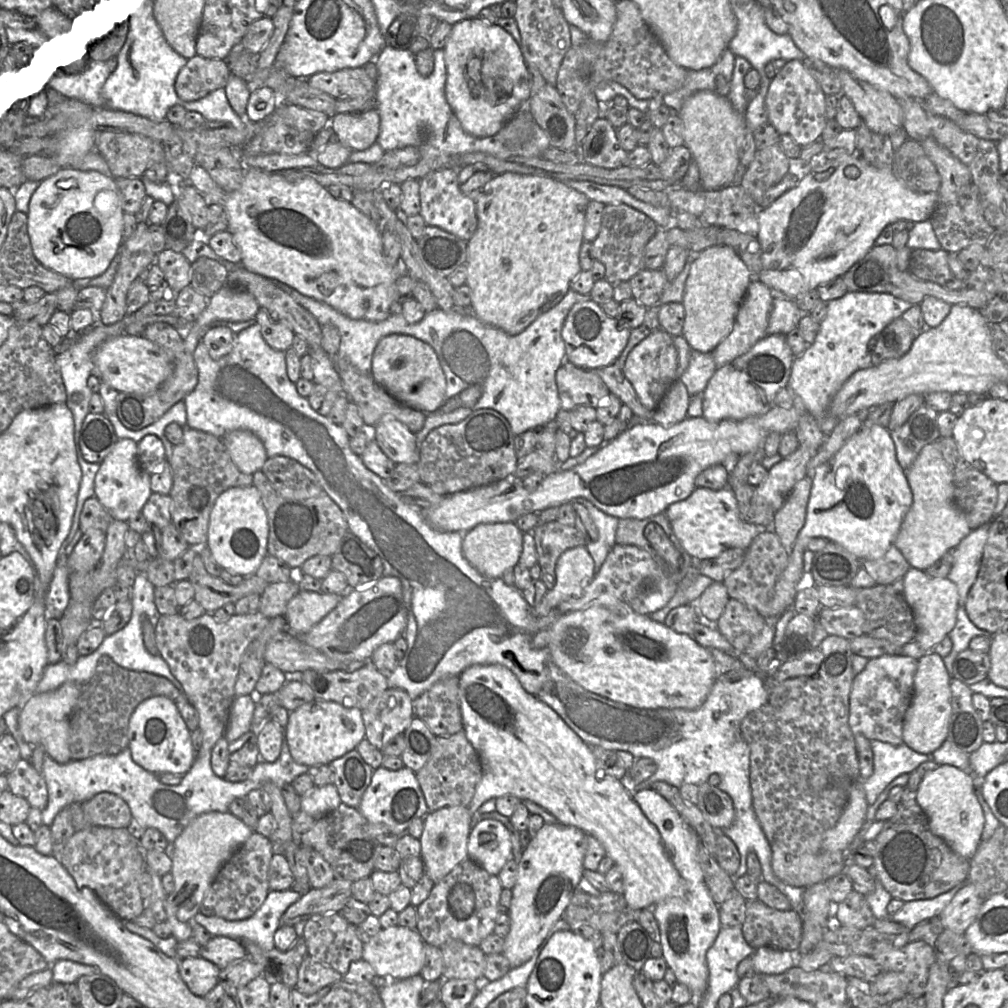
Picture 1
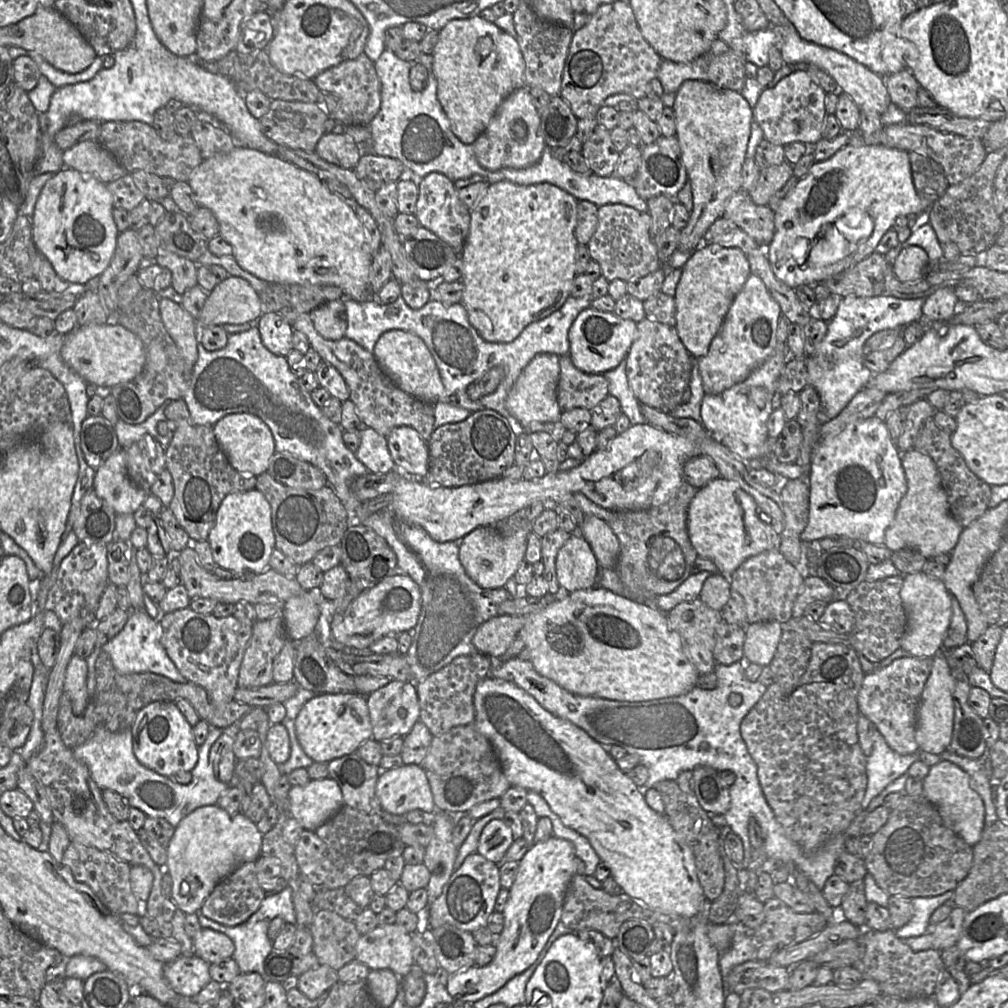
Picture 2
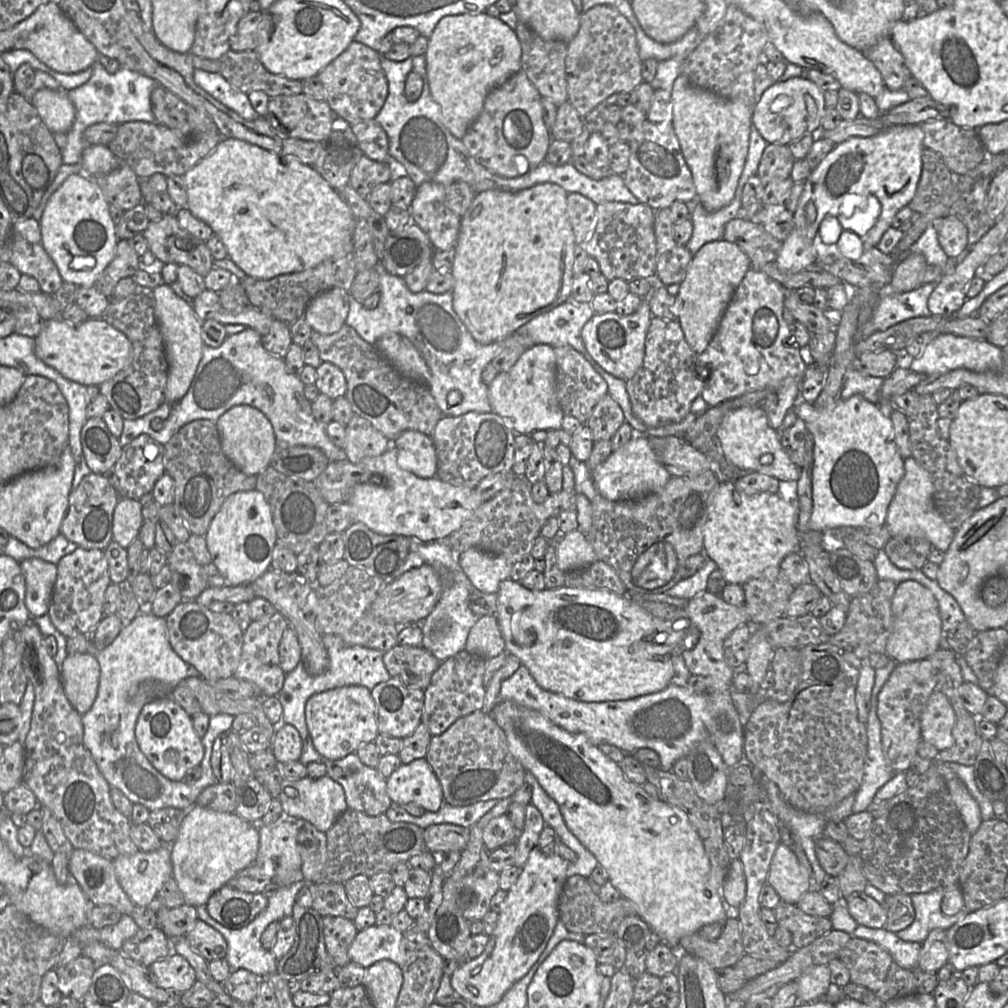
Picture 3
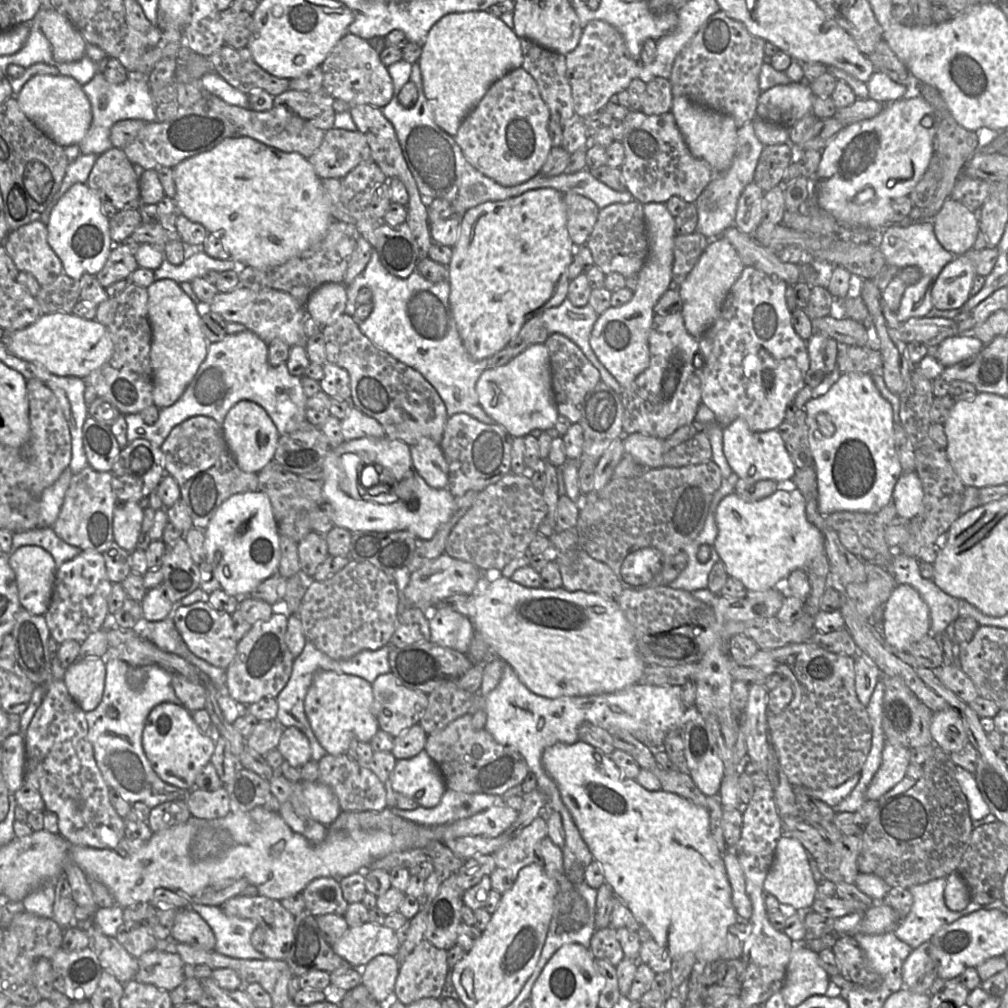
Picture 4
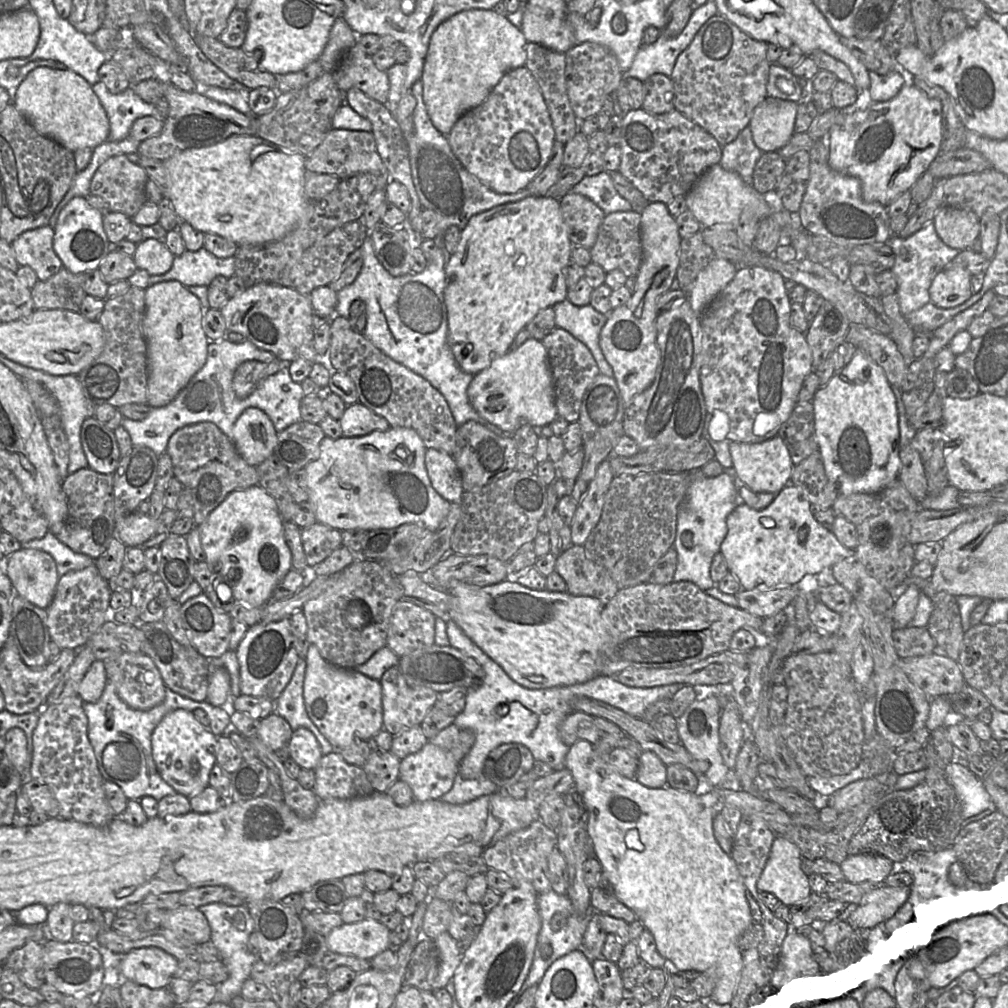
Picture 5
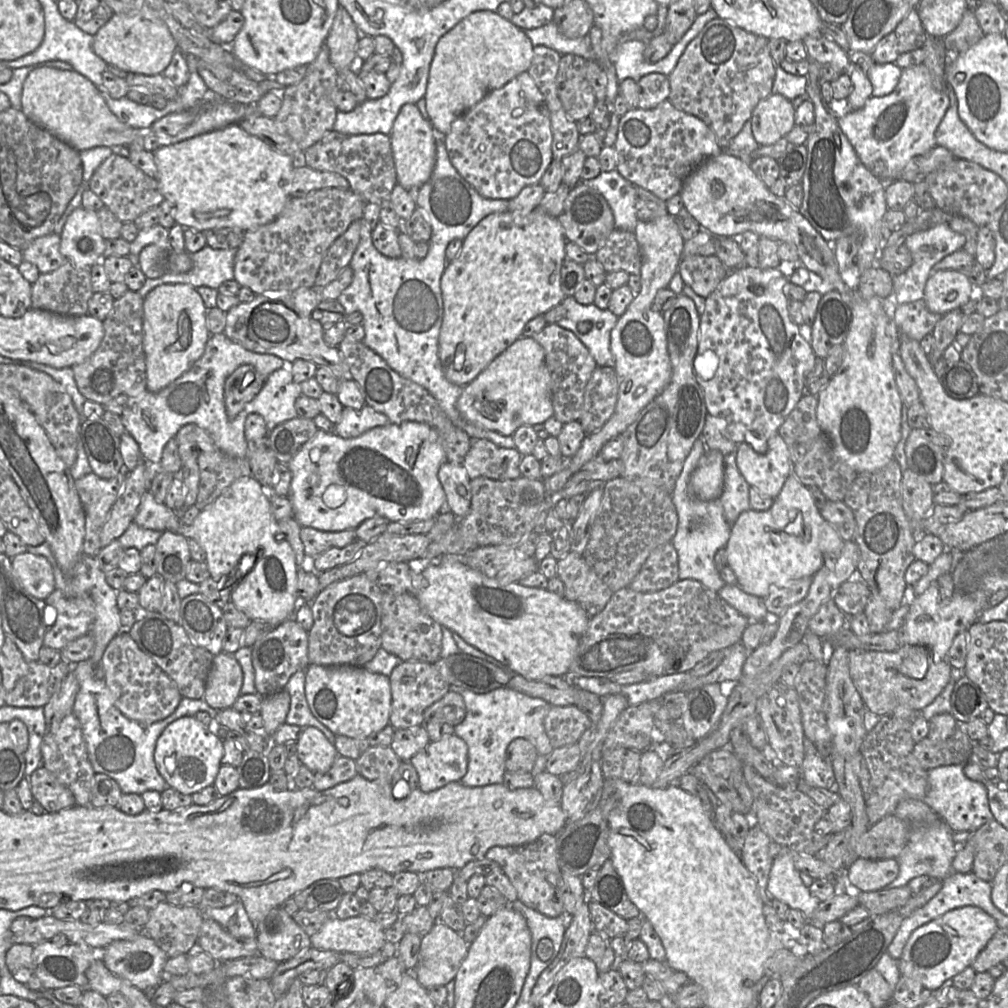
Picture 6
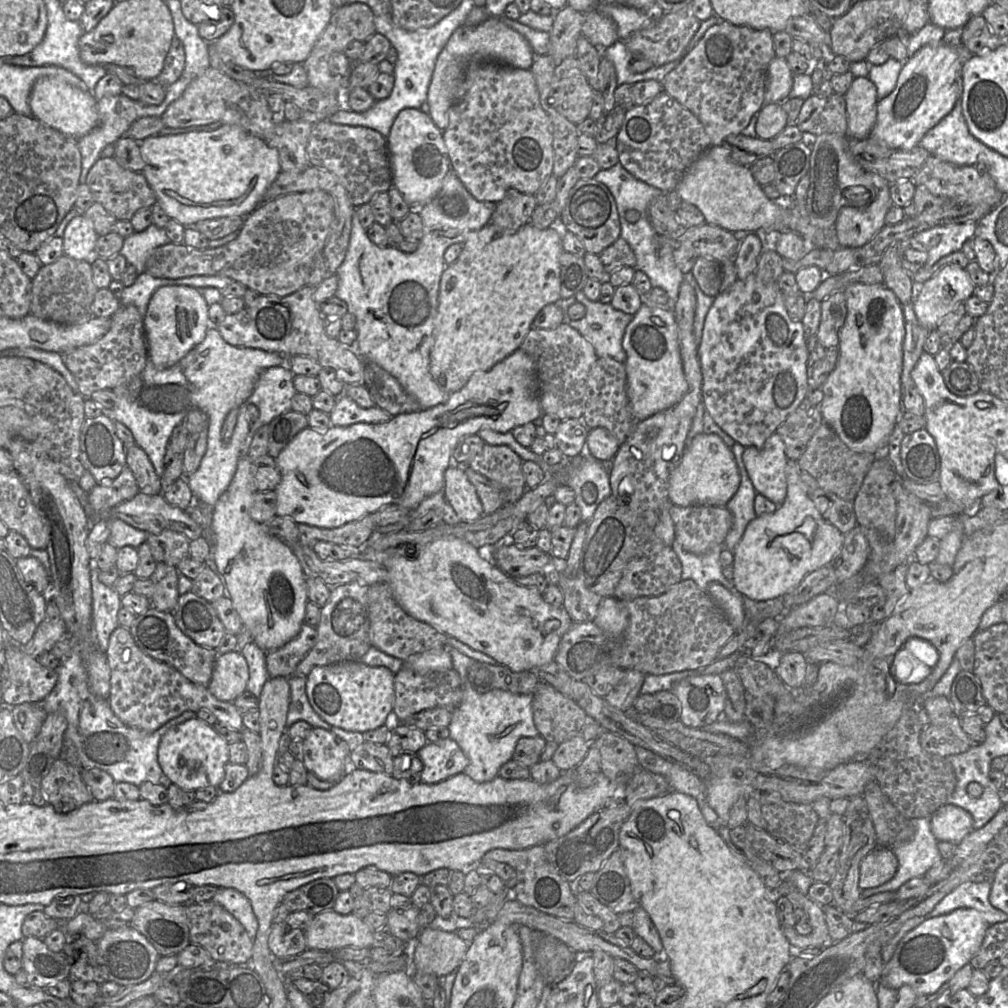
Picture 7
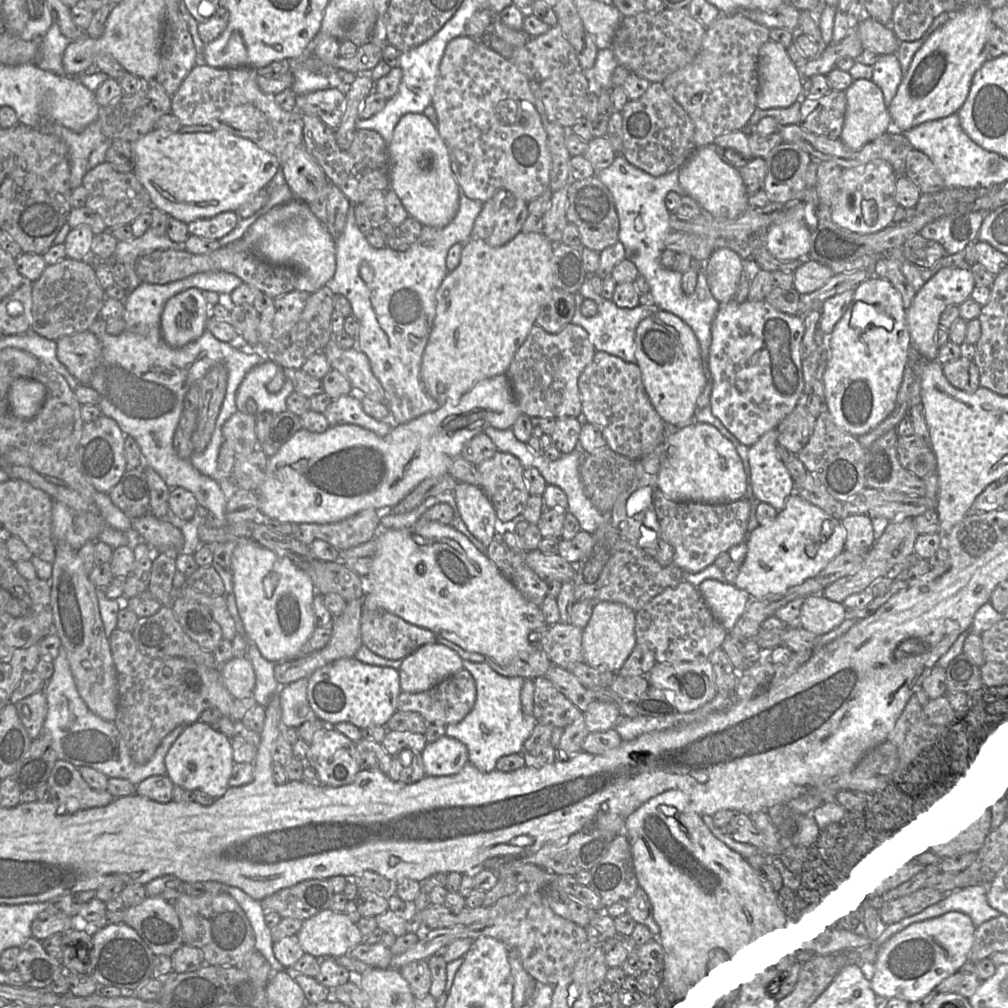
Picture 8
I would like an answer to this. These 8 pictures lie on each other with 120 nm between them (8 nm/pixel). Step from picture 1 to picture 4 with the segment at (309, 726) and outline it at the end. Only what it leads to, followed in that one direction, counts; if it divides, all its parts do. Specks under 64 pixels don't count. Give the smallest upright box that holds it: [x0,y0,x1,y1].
[304,671,379,755]

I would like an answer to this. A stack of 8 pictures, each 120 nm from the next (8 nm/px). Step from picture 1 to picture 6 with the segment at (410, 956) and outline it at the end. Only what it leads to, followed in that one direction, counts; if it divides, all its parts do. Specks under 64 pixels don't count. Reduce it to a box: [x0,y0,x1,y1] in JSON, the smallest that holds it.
[310,915,385,953]

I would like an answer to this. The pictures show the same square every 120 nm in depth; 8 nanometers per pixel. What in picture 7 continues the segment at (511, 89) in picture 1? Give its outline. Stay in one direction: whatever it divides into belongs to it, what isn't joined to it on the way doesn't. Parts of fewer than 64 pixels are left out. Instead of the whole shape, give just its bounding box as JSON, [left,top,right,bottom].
[426,17,535,131]

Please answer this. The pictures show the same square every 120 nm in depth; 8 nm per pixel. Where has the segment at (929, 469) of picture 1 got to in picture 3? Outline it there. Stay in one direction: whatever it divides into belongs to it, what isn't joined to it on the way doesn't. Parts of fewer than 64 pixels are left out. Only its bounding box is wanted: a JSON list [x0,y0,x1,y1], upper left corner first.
[885,456,955,552]

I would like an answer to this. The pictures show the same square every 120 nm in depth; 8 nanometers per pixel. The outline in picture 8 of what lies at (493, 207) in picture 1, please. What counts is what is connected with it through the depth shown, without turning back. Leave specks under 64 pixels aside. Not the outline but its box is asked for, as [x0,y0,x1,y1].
[420,231,555,406]

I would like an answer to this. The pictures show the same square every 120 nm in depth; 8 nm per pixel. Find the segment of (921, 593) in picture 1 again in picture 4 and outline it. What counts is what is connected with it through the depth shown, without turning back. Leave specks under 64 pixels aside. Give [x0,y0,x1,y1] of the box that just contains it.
[881,584,931,652]

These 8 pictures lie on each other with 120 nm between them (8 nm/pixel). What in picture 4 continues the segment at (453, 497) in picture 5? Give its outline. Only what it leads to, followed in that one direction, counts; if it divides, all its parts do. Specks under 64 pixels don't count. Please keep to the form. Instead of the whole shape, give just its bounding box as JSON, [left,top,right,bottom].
[410,438,449,489]

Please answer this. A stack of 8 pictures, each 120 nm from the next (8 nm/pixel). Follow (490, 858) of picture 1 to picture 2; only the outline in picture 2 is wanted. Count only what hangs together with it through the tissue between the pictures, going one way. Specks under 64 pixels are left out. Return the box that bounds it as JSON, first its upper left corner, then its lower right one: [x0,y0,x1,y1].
[477,819,513,864]

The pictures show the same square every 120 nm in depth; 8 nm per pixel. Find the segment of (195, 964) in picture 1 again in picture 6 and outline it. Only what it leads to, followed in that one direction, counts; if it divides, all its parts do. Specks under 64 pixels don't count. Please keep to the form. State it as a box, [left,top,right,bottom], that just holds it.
[103,934,168,992]

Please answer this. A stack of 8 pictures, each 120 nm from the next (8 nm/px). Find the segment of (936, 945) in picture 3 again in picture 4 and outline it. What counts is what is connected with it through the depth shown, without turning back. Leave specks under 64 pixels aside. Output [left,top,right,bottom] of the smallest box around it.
[902,942,937,993]

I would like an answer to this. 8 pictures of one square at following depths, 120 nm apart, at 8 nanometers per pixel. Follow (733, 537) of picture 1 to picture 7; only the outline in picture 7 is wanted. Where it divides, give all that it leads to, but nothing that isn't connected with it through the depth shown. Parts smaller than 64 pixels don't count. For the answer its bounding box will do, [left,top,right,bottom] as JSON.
[732,460,844,601]

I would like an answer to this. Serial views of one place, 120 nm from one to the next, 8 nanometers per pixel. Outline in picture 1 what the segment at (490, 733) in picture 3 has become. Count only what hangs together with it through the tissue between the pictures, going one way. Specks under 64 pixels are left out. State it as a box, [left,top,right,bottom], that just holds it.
[416,729,482,812]

